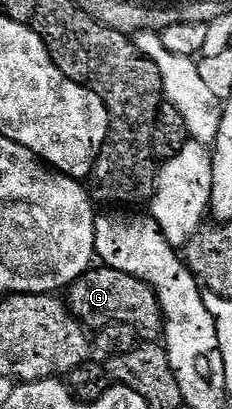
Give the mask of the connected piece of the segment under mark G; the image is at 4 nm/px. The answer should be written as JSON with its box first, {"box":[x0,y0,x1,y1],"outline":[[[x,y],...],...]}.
{"box":[64,266,164,340],"outline":[[[105,266],[91,267],[90,271],[70,285],[64,300],[71,314],[87,329],[99,330],[108,324],[131,325],[140,330],[141,339],[142,336],[146,340],[163,339],[164,319],[158,296],[143,280],[132,274]]]}

